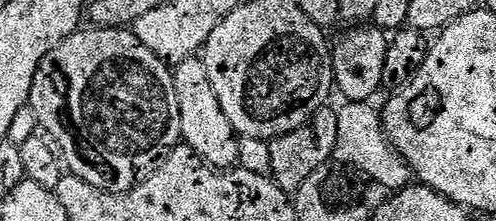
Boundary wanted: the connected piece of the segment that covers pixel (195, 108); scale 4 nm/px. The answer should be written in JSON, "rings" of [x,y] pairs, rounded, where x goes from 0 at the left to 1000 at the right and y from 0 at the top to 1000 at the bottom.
{"rings":[[[401,249],[375,262],[353,294],[351,425],[359,425],[359,534],[363,538],[363,611],[369,647],[395,683],[425,760],[466,769],[478,756],[480,643],[472,570],[464,570],[464,534],[448,516],[448,480],[440,462],[440,425],[431,425],[431,389],[423,389],[423,348],[415,339],[415,299]]]}

